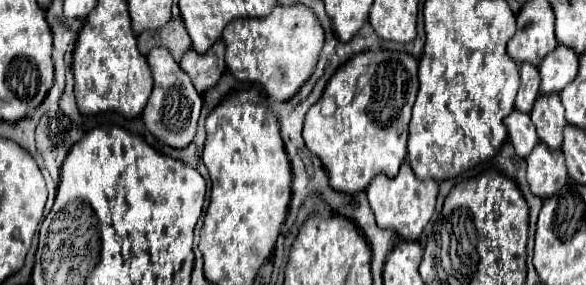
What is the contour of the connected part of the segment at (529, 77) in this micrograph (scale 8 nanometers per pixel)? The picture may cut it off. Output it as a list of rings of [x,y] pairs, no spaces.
[[[523,63],[521,65],[521,87],[517,93],[515,107],[523,113],[529,113],[533,109],[533,103],[537,97],[539,97],[539,71],[537,71],[537,67]]]

